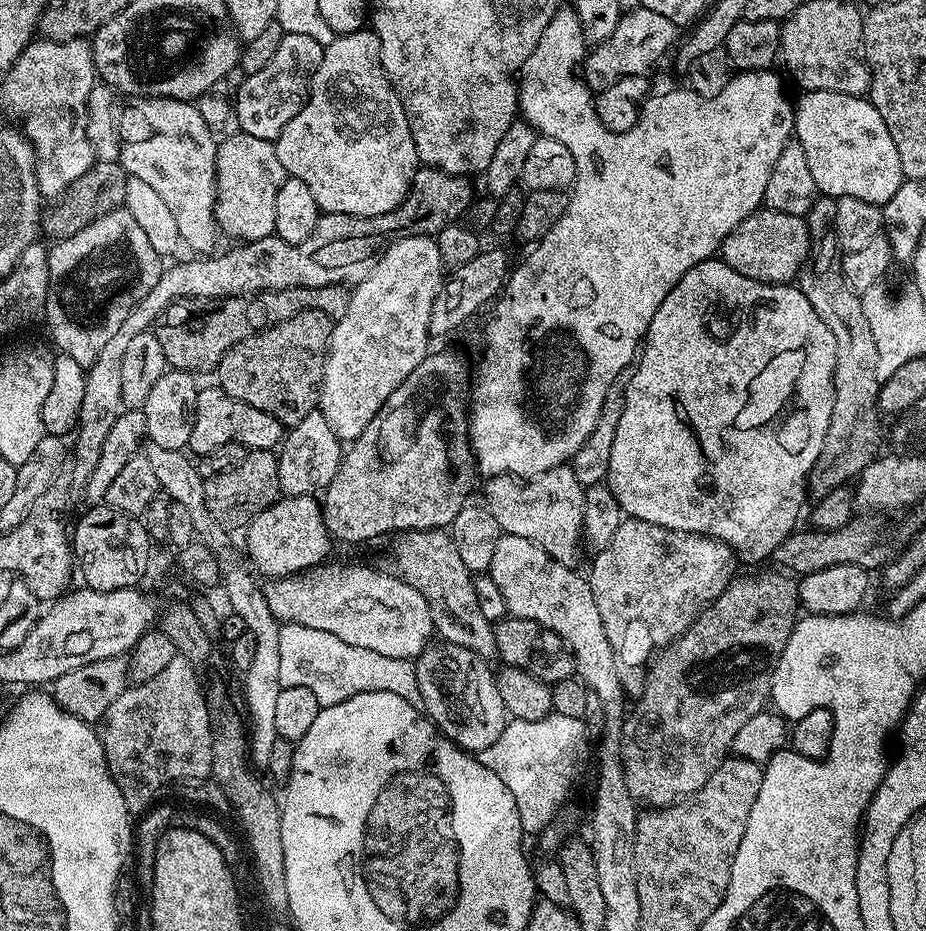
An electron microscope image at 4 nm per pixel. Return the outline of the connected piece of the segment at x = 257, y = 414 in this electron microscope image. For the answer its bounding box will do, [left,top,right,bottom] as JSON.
[188,386,286,457]

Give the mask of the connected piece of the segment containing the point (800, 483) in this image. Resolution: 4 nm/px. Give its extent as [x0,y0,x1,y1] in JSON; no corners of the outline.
[606,258,834,564]

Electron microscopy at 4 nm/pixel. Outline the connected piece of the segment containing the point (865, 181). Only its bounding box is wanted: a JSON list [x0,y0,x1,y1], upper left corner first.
[794,90,904,205]

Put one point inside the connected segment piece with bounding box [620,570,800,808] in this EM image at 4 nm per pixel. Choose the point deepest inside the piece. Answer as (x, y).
(698, 692)

